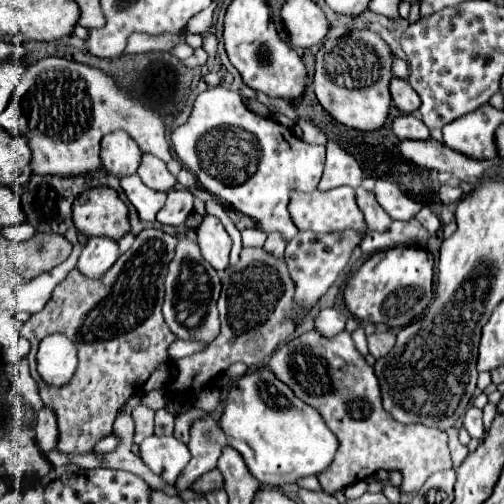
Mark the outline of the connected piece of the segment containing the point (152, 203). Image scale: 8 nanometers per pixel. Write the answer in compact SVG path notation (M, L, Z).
M136 174L122 178L120 184L122 184L128 200L138 210L138 216L146 222L154 222L156 214L164 208L166 192L158 192L158 190L148 188L146 184L142 184L142 180Z

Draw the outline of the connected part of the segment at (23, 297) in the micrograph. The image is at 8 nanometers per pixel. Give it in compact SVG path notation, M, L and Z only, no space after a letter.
M76 244L74 246L74 252L70 254L70 258L64 262L64 264L60 264L60 266L56 266L54 270L50 270L50 272L46 272L46 274L40 274L40 276L36 276L34 280L30 280L30 282L26 282L24 286L20 286L18 290L16 290L16 302L18 302L18 308L22 310L22 312L28 312L28 314L36 314L38 310L42 310L44 306L46 306L46 302L50 300L50 296L52 296L52 290L66 278L66 274L76 266L76 260L78 260L78 252L76 252L76 248L80 246L80 250L82 250L82 244Z

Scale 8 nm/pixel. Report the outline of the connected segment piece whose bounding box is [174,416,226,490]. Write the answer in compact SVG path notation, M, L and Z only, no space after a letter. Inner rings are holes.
M210 416L194 422L190 428L190 442L188 442L192 458L188 466L180 472L180 478L176 478L174 486L178 490L188 490L204 472L216 468L216 460L220 458L224 446L226 446L224 432L216 426L216 422Z

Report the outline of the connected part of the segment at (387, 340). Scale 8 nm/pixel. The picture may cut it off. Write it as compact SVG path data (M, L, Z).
M392 330L374 332L372 336L368 336L368 350L376 360L380 360L394 348L394 342L396 342L396 334Z

